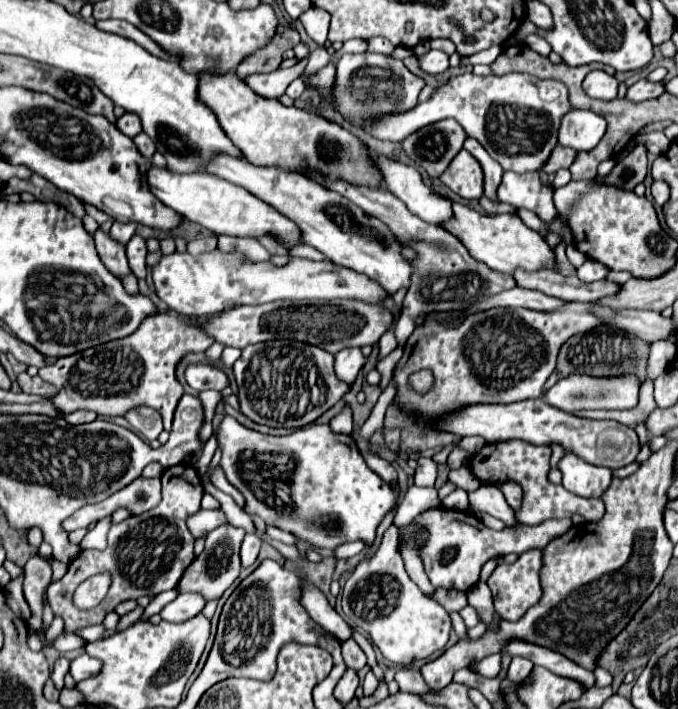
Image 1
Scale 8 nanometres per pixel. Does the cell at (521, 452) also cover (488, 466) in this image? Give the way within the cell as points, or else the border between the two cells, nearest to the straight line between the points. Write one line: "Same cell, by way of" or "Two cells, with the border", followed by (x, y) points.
Same cell, by way of (504, 466)

